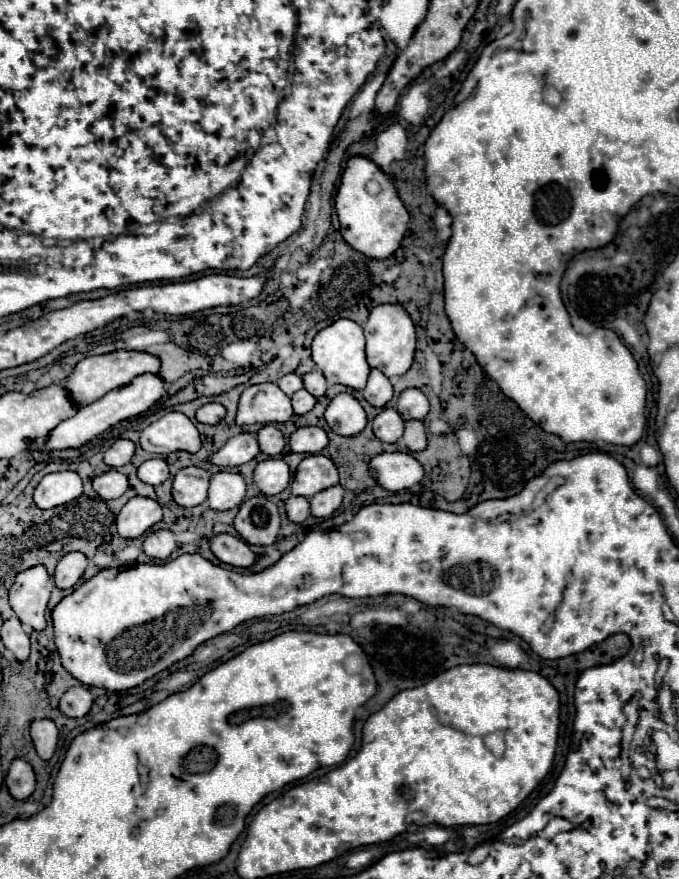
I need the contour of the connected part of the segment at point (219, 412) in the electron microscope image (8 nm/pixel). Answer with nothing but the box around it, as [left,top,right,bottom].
[197,403,225,425]

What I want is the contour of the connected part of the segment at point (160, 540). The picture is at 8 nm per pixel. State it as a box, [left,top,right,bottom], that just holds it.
[143,529,177,559]

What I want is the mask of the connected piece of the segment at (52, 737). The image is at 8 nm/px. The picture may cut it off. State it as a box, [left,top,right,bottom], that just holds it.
[31,719,59,761]

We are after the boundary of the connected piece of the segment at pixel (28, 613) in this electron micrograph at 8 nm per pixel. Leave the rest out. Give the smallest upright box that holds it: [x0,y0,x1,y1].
[9,565,51,631]

